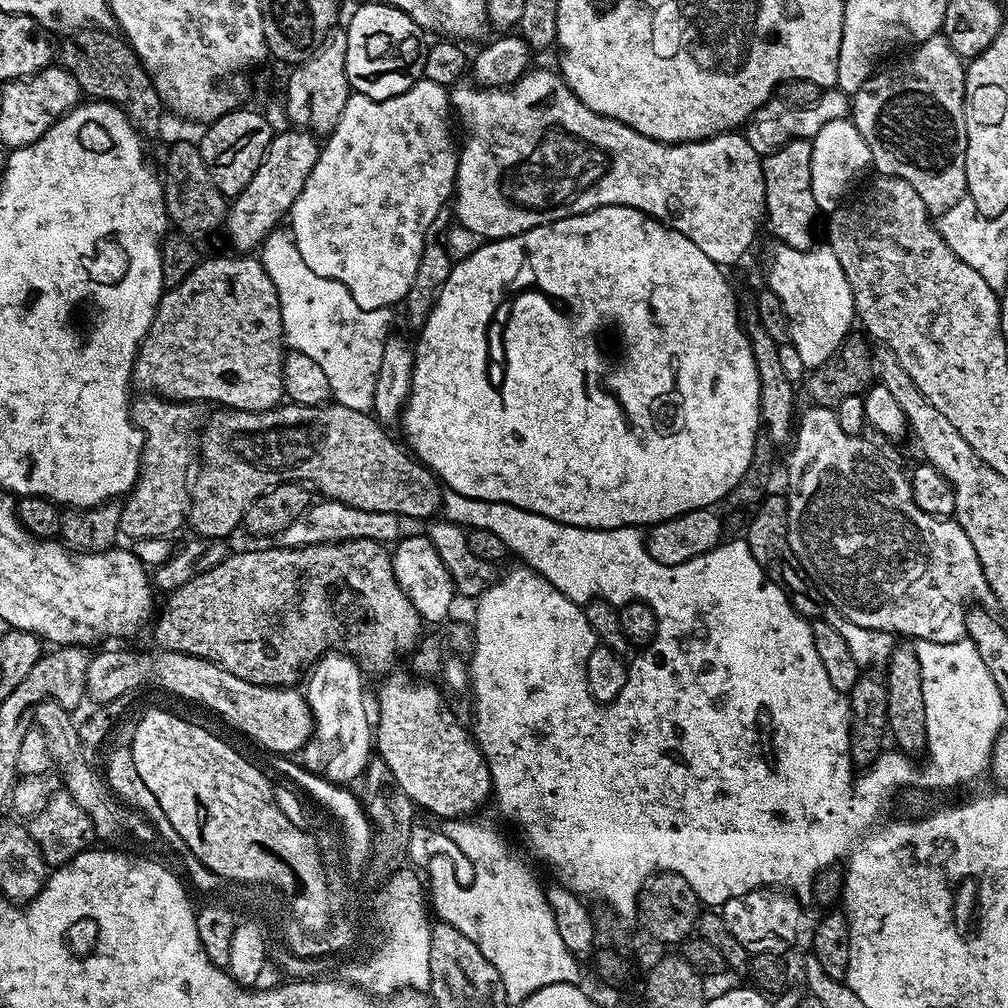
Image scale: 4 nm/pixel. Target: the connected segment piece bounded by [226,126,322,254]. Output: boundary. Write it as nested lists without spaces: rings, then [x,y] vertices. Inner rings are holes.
[[[295,126],[289,129],[289,132],[277,131],[273,135],[254,178],[250,178],[250,182],[246,182],[243,190],[229,203],[226,233],[237,253],[248,254],[259,249],[264,239],[281,223],[280,219],[291,213],[298,194],[302,194],[302,186],[306,186],[306,178],[310,178],[318,162],[321,141],[307,130]]]

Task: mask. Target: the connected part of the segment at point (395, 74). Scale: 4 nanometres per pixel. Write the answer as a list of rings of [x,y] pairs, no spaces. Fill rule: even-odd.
[[[379,2],[364,4],[353,14],[349,24],[346,24],[346,34],[346,72],[353,91],[370,97],[371,100],[389,100],[390,97],[404,93],[423,77],[427,52],[425,41],[422,42],[424,32],[404,11],[382,6]]]

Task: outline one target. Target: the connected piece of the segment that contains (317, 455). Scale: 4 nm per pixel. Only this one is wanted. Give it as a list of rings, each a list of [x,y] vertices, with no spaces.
[[[281,402],[275,408],[270,410],[262,410],[261,412],[237,412],[235,410],[220,410],[216,417],[212,420],[212,433],[208,436],[208,441],[203,441],[202,456],[204,452],[204,460],[208,465],[205,466],[204,472],[195,473],[194,483],[190,488],[190,503],[188,506],[187,523],[192,524],[192,528],[197,537],[203,538],[205,541],[220,540],[223,536],[231,534],[235,528],[239,529],[244,523],[244,515],[246,510],[254,503],[256,499],[264,492],[269,492],[272,488],[277,488],[280,484],[295,484],[297,482],[307,482],[321,497],[329,500],[340,500],[346,506],[357,508],[363,512],[393,512],[398,518],[407,518],[409,521],[415,520],[427,521],[429,518],[435,517],[441,511],[444,502],[445,489],[439,480],[436,479],[429,468],[425,464],[421,464],[419,460],[413,458],[403,447],[399,448],[390,437],[387,436],[385,425],[376,419],[375,415],[359,412],[358,410],[350,410],[346,406],[335,402],[326,404],[315,404],[314,406],[302,406],[301,404],[293,404],[291,402]]]

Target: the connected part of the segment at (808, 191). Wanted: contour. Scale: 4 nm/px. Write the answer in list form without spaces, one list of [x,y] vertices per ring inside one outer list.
[[[792,139],[786,141],[780,148],[775,148],[769,156],[763,157],[764,189],[766,202],[764,214],[766,228],[777,237],[779,243],[795,248],[811,248],[812,231],[816,228],[818,209],[814,202],[810,162],[812,161],[811,139]]]

